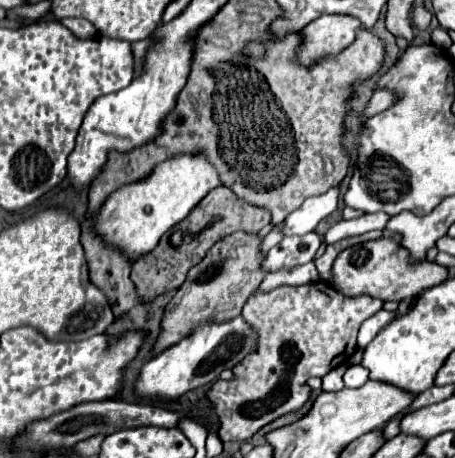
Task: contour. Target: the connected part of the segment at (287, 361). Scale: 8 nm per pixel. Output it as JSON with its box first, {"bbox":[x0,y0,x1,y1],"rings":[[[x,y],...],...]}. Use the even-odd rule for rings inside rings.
{"bbox":[208,282,382,442],"rings":[[[324,282],[278,286],[270,292],[250,296],[242,316],[260,334],[258,352],[252,352],[236,364],[236,378],[232,382],[218,380],[208,392],[222,424],[220,440],[246,442],[272,420],[300,410],[312,394],[306,380],[312,376],[326,376],[336,366],[350,360],[356,352],[360,324],[382,310],[382,304],[382,300],[374,300],[372,296],[346,298]]]}

